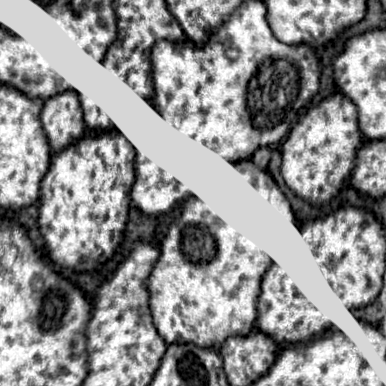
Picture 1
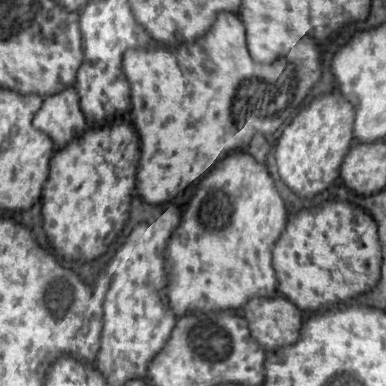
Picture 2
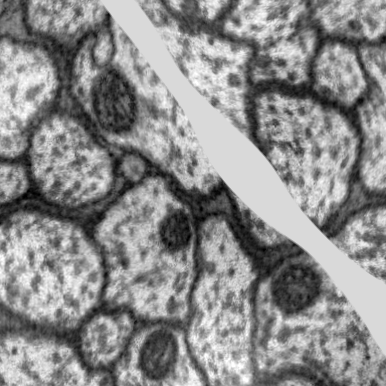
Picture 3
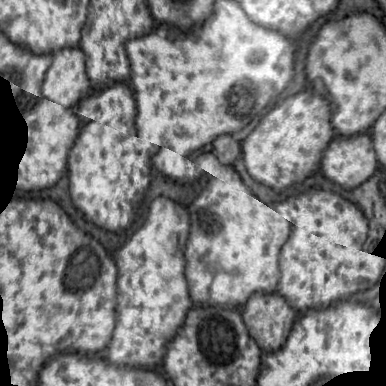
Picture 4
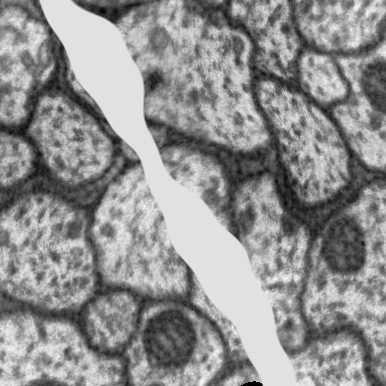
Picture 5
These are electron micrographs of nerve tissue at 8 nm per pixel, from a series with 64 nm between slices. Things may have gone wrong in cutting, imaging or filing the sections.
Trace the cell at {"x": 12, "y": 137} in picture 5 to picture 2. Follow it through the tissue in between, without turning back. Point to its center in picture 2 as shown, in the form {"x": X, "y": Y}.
{"x": 366, "y": 169}

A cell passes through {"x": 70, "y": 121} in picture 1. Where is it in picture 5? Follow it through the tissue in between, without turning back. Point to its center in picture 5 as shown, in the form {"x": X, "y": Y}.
{"x": 318, "y": 79}

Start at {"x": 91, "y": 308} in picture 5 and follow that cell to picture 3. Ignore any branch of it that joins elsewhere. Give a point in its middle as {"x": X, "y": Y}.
{"x": 103, "y": 337}

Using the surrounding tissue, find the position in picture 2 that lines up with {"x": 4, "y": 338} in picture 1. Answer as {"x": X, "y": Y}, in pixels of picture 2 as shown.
{"x": 17, "y": 328}

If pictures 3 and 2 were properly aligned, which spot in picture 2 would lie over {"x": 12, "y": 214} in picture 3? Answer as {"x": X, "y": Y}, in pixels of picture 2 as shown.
{"x": 351, "y": 198}

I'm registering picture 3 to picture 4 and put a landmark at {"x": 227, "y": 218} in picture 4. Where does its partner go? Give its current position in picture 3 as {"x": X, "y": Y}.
{"x": 163, "y": 222}

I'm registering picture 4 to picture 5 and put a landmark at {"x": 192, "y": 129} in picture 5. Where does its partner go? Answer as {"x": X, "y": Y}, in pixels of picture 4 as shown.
{"x": 197, "y": 135}

